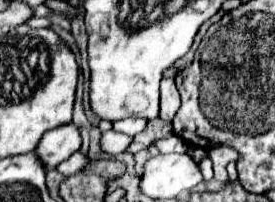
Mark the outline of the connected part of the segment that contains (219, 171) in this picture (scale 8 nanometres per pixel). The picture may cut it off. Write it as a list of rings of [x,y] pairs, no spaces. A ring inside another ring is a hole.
[[[214,146],[214,148],[208,150],[208,154],[210,154],[210,160],[214,162],[214,178],[216,178],[220,184],[226,184],[226,182],[228,182],[226,164],[238,160],[236,150],[232,150],[232,148],[228,148],[228,146]]]

